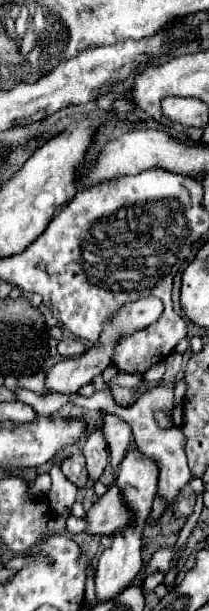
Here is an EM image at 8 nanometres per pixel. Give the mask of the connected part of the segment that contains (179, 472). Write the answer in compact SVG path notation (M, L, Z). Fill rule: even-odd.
M174 351L165 359L166 373L163 377L163 382L160 382L158 386L154 386L152 390L144 392L132 406L128 408L120 408L114 400L109 388L109 383L113 377L119 374L117 368L110 364L103 372L102 377L106 384L106 389L95 392L90 397L84 397L81 394L46 394L46 396L40 396L40 394L34 394L26 388L20 388L16 390L16 396L20 402L26 402L28 406L32 406L40 416L52 416L54 412L58 412L64 404L73 403L76 406L84 407L89 410L107 410L108 412L122 418L130 428L132 428L132 434L134 434L134 442L138 446L138 450L142 450L144 456L148 456L150 460L154 460L158 464L158 494L162 498L166 498L168 504L172 504L172 500L176 498L176 494L180 492L182 486L186 486L192 478L190 474L190 468L186 464L186 450L184 450L184 436L182 436L182 430L176 428L176 426L170 426L170 428L160 428L158 422L156 422L156 412L164 412L164 414L170 414L172 406L174 406L174 376L176 376L181 370L182 366L182 354Z

